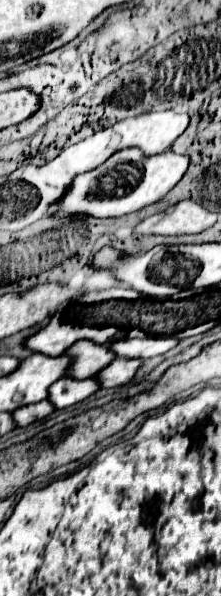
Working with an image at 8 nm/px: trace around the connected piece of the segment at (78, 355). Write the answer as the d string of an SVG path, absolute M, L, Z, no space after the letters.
M77 341L65 353L73 359L67 373L67 377L73 379L87 379L97 375L97 371L107 367L117 357L107 343L101 345L93 341Z

